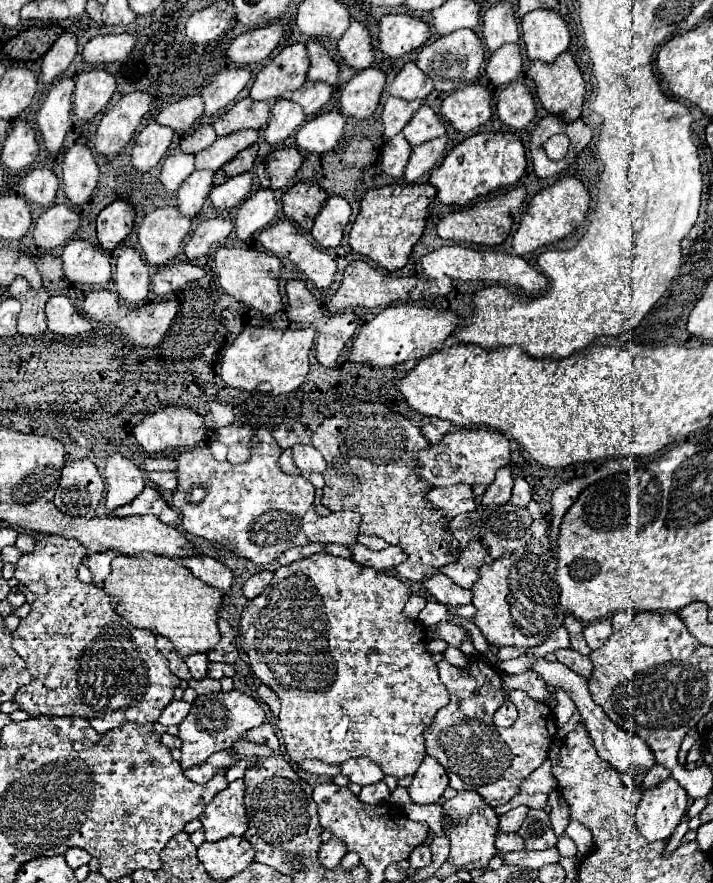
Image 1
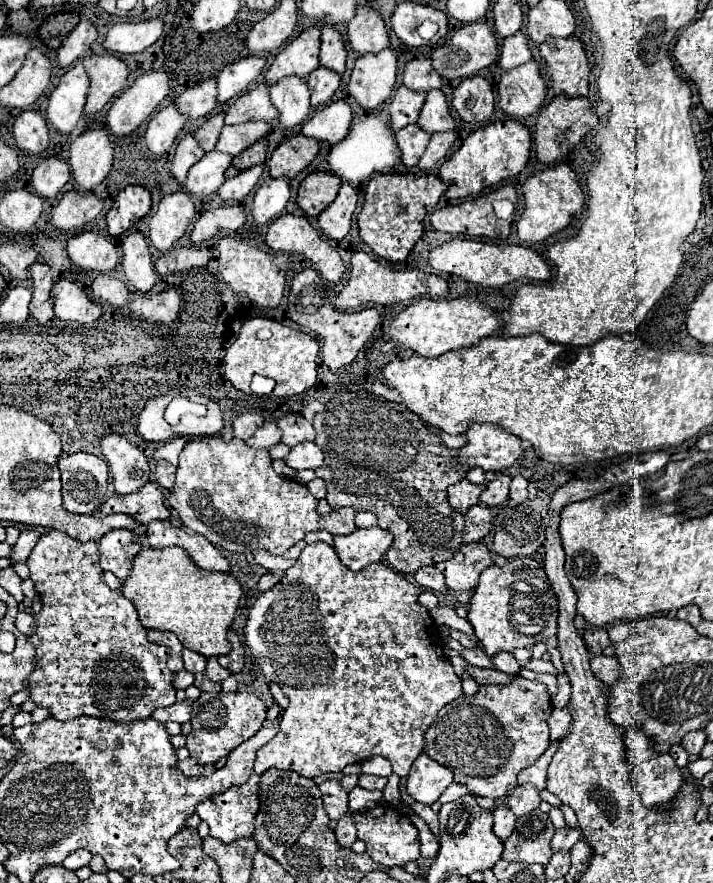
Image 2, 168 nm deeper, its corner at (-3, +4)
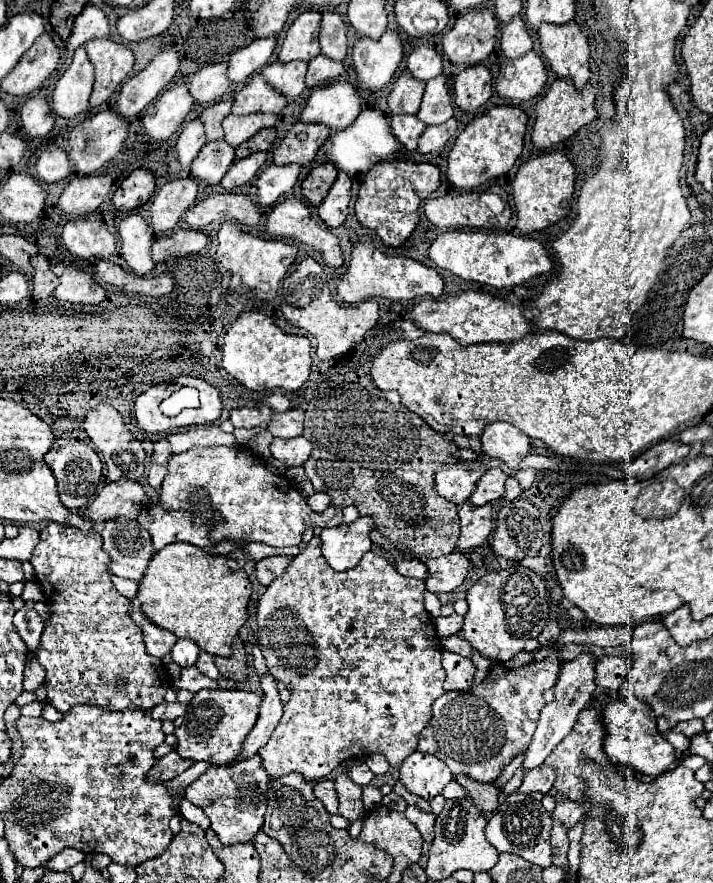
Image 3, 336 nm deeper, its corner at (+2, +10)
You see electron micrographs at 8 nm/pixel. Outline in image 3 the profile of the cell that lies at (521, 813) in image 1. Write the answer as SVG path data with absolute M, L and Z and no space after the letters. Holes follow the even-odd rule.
M538 766L534 770L530 770L528 774L524 774L522 786L518 790L526 792L526 794L534 794L534 792L550 792L552 784L556 780L556 770L552 766Z

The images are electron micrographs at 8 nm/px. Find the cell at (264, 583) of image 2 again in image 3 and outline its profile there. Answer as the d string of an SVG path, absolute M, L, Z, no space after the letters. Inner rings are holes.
M270 556L270 558L264 558L264 560L256 562L256 574L258 574L260 584L268 586L274 578L278 578L284 572L284 568L292 560L294 560L292 556Z

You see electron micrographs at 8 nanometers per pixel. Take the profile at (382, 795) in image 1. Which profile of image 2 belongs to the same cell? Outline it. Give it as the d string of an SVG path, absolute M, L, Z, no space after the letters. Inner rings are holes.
M359 776L359 786L365 788L365 790L383 790L387 784L387 778L381 778L381 776Z

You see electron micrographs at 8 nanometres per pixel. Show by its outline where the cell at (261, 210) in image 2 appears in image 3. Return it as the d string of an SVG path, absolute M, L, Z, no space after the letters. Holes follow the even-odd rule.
M270 164L256 180L260 206L272 206L280 196L290 192L298 182L298 176L300 176L298 164L288 164L288 166Z

